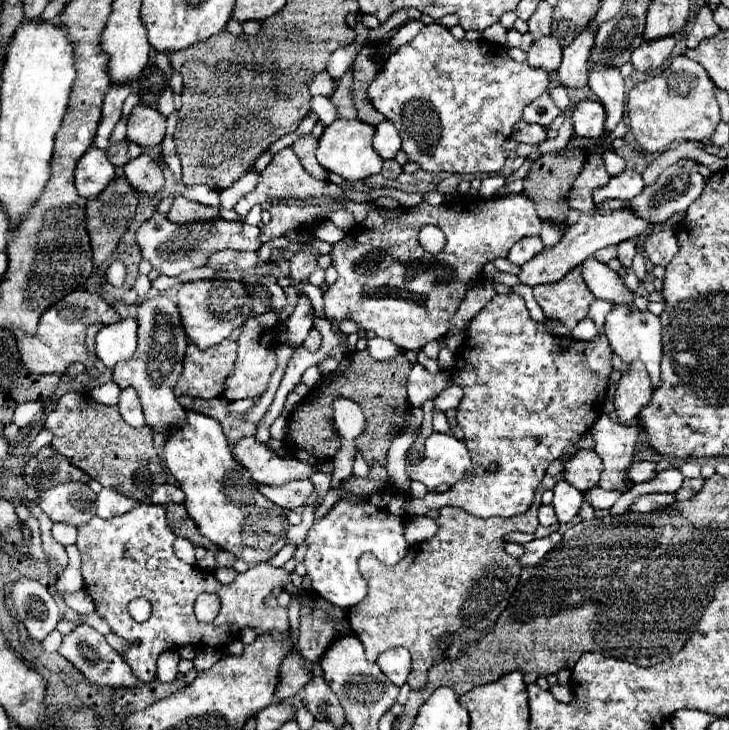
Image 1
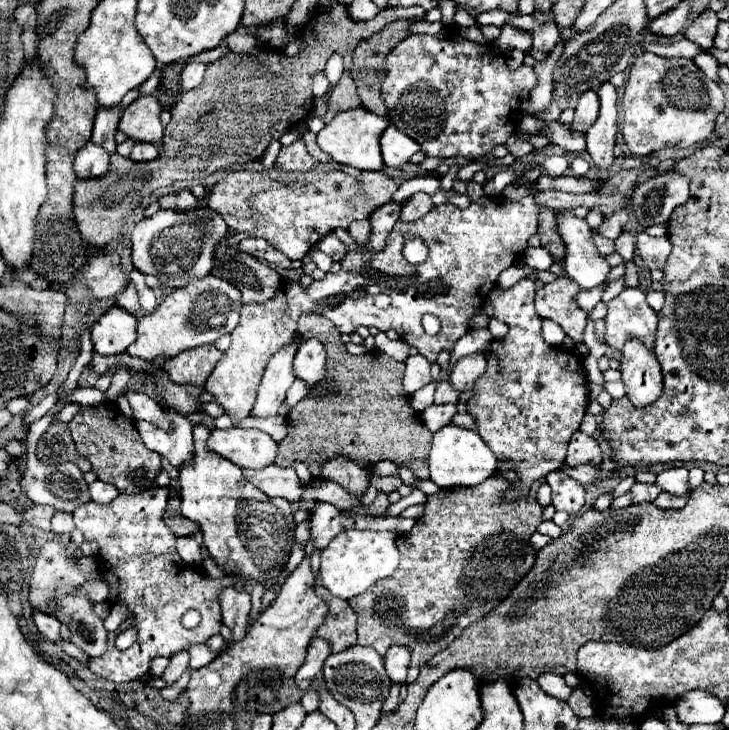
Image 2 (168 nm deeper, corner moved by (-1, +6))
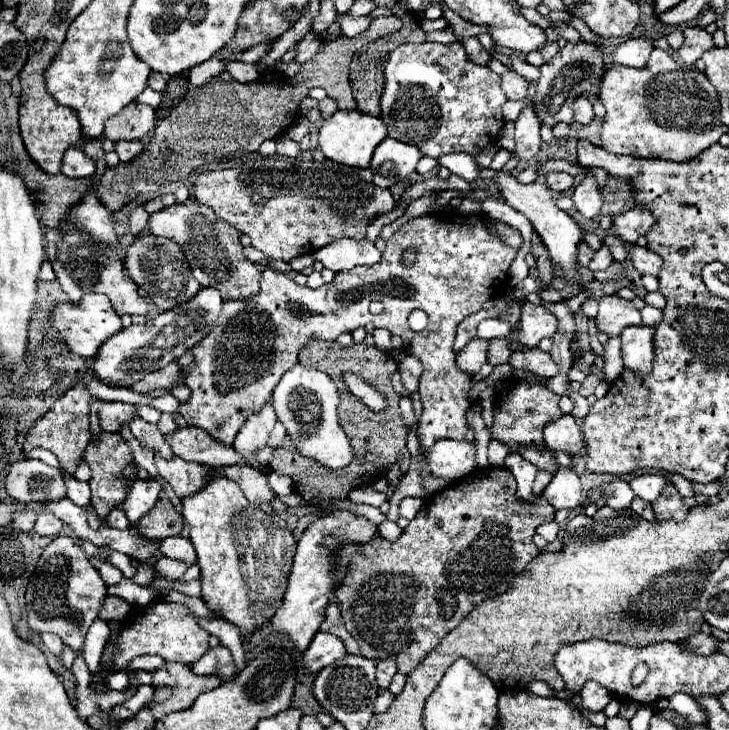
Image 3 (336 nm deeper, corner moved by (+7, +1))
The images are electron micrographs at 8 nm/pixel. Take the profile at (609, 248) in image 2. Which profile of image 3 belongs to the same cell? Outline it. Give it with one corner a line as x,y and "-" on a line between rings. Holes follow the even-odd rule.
582,241
580,247
578,247
578,261
580,261
580,265
588,267
588,263
594,259
594,255
596,255
596,251
592,247
588,247
588,243

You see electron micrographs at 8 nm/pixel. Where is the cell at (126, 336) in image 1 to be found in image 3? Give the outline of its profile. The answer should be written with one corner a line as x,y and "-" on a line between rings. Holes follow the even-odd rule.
100,293
84,295
78,305
64,305
64,303
56,305
52,315
52,327
68,343
68,347
80,357
96,357
96,351
100,351
100,347
104,345
104,339
124,329
120,315
116,315
116,311
110,305
110,299

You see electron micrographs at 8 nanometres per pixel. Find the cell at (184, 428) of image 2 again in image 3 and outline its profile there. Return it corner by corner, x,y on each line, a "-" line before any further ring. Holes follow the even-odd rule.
156,455
156,467
160,477
164,477
172,485
174,493
180,499
200,491
206,485
208,475
212,473
208,467
184,461
176,455
172,459
160,459
160,455

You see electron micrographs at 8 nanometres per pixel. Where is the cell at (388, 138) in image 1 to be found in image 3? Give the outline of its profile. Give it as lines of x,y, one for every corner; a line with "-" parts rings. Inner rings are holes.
392,137
382,139
370,161
374,183
378,187
392,187
404,181
416,169
420,157
422,153
414,145
400,143

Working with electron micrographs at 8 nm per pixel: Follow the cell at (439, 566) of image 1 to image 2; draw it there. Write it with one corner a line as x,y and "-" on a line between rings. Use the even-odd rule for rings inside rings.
494,474
480,486
444,488
442,492
428,496
424,512
412,530
396,538
400,552
400,566
396,572
380,582
374,582
364,594
352,598
352,608
358,616
360,646
370,646
382,656
392,644
404,648
408,646
412,656
408,684
416,680
420,666
458,638
468,624
480,620
494,606
498,606
534,566
536,550
530,546
528,538
542,522
542,506
536,502
534,494
518,500
506,500
504,494
510,488
507,479

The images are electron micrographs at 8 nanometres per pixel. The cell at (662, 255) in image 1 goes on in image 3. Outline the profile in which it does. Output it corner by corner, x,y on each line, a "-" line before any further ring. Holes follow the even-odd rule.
634,245
630,251
630,259
632,259
632,263
640,275
658,275
662,269
660,255
650,251
648,247

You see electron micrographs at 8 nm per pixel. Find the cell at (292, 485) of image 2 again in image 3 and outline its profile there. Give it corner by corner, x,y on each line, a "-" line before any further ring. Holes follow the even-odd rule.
230,465
224,469
224,475
228,479
236,481
240,485
240,489
244,491
246,499
252,503
272,501
276,497
276,493
268,487
266,473
260,469
254,469
250,465

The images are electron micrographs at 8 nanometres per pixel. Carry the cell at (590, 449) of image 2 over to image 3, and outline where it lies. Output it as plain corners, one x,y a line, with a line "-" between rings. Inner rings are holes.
562,415
558,421
544,427
544,441
550,451
578,455
584,451
582,429
572,415

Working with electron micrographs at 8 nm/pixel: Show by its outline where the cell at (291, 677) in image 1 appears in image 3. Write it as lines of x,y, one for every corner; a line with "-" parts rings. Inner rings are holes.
318,631
314,635
310,647
302,655
302,667
306,673
318,673
322,667
334,663
336,659
340,659
344,655
346,655
346,649
336,635

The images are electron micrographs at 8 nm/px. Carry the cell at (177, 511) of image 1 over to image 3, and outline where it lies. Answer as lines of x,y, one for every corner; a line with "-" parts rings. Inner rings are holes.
162,495
160,503
156,503
156,507
138,521
138,531
148,539
166,539
180,535
182,527
184,521
166,495

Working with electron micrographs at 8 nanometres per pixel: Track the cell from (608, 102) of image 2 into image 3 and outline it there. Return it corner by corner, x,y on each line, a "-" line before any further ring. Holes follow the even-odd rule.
588,171
582,181
574,187
572,191
572,201
576,205
576,209
584,215
584,217
596,217
602,205
600,199
600,191
598,191
598,183
596,183
596,173

